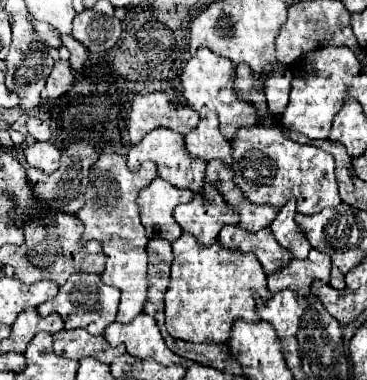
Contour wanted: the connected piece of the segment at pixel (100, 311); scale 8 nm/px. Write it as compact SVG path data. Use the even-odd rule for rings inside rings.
M74 273L58 291L58 295L46 303L42 303L38 307L38 313L42 317L46 317L48 313L56 311L62 315L64 319L64 327L66 329L76 329L76 327L84 327L86 331L100 335L104 333L104 329L116 319L116 309L120 303L120 291L116 287L110 287L102 281L100 275L96 273Z

